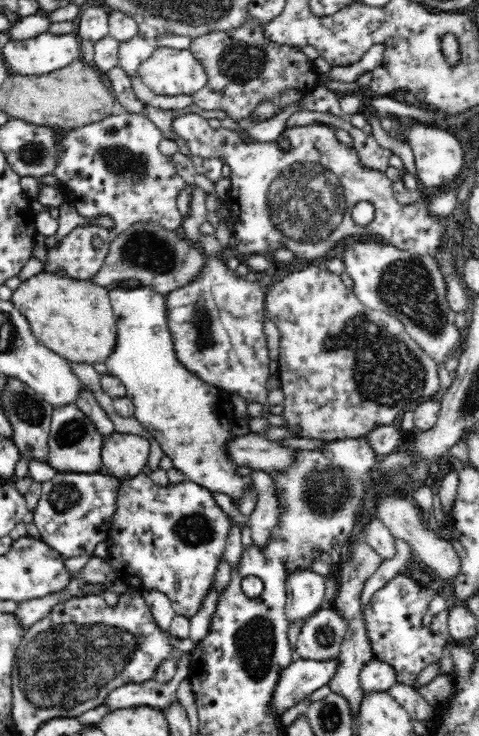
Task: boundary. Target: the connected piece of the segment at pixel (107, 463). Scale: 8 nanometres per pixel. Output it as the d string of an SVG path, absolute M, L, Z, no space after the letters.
M113 432L104 438L102 462L106 473L128 479L142 473L148 464L150 442L136 434Z

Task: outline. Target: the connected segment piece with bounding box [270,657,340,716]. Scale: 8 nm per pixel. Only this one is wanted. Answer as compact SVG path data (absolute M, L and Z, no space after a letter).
M295 657L292 664L280 672L270 706L272 713L280 716L318 688L328 685L338 672L338 664L338 657L321 661Z

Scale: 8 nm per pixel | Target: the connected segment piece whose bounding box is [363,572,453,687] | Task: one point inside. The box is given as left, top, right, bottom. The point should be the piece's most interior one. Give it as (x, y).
(394, 614)

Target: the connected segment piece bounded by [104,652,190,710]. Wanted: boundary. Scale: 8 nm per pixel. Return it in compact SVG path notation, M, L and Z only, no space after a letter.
M182 653L176 665L176 674L170 682L160 683L154 678L142 683L122 685L108 694L104 704L110 710L144 705L157 709L172 706L172 702L176 702L176 690L178 690L180 682L189 673L189 658L190 653Z

